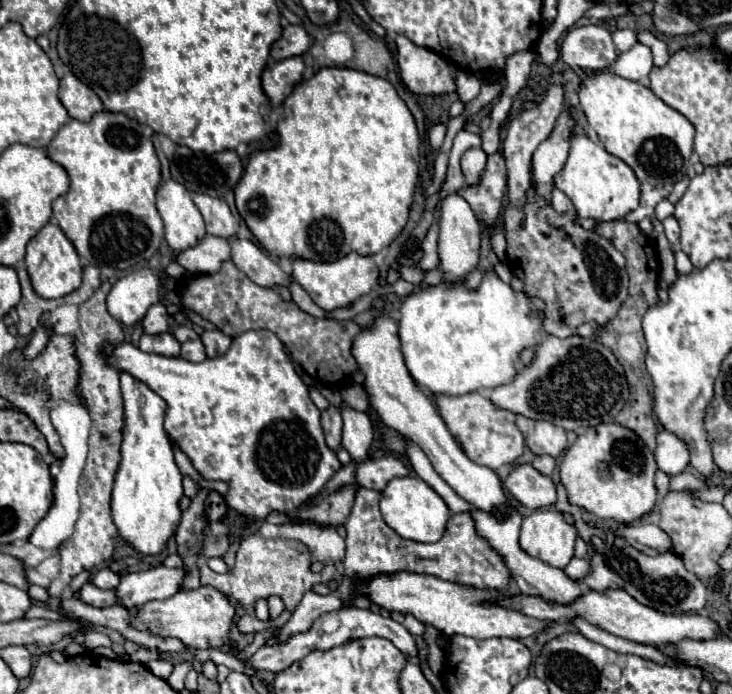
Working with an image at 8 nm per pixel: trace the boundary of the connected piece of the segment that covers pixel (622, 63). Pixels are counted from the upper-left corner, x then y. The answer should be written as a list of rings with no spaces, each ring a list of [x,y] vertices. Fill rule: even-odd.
[[[636,43],[630,51],[620,53],[614,67],[606,69],[606,71],[616,73],[616,75],[636,81],[636,83],[646,83],[650,69],[652,69],[652,51],[646,45]]]

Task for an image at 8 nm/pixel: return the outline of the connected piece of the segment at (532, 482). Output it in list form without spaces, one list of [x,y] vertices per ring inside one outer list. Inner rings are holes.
[[[518,465],[504,481],[506,491],[528,509],[542,509],[556,503],[556,485],[532,465]]]

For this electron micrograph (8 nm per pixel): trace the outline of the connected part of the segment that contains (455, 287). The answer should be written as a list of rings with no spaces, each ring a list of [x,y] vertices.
[[[494,271],[482,273],[480,289],[468,289],[462,283],[440,283],[422,287],[408,295],[400,307],[400,343],[406,367],[418,385],[428,387],[434,395],[466,395],[472,391],[494,389],[516,377],[516,359],[524,349],[536,349],[544,321],[544,301],[514,291]]]

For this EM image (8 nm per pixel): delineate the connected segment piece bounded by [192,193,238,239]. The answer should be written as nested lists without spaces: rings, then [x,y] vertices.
[[[196,193],[192,195],[192,199],[204,217],[208,235],[218,235],[226,239],[232,239],[236,235],[238,223],[224,199],[210,197],[210,195],[196,195]]]

